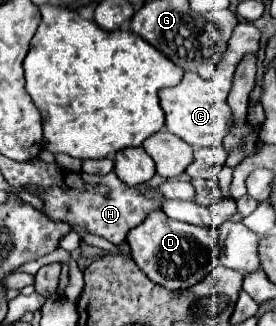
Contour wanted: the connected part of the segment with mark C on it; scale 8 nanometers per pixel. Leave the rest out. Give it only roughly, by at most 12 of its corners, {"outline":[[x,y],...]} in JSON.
{"outline":[[238,22],[212,80],[186,72],[160,90],[162,130],[220,148],[230,132],[234,70],[260,30]]}

